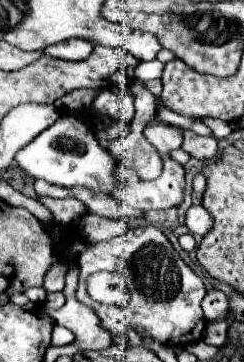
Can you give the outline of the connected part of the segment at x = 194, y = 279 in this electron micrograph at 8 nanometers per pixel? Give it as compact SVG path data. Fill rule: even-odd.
M137 227L127 233L101 241L89 243L87 249L79 255L81 275L77 287L77 299L91 309L97 311L101 325L113 335L127 335L129 327L141 327L153 339L161 343L177 343L191 345L197 343L205 329L205 315L201 309L201 301L205 297L203 281L183 263L179 253L173 249L169 239L157 227ZM95 271L113 271L123 275L131 301L125 307L107 307L101 303L93 303L87 293L87 279Z

